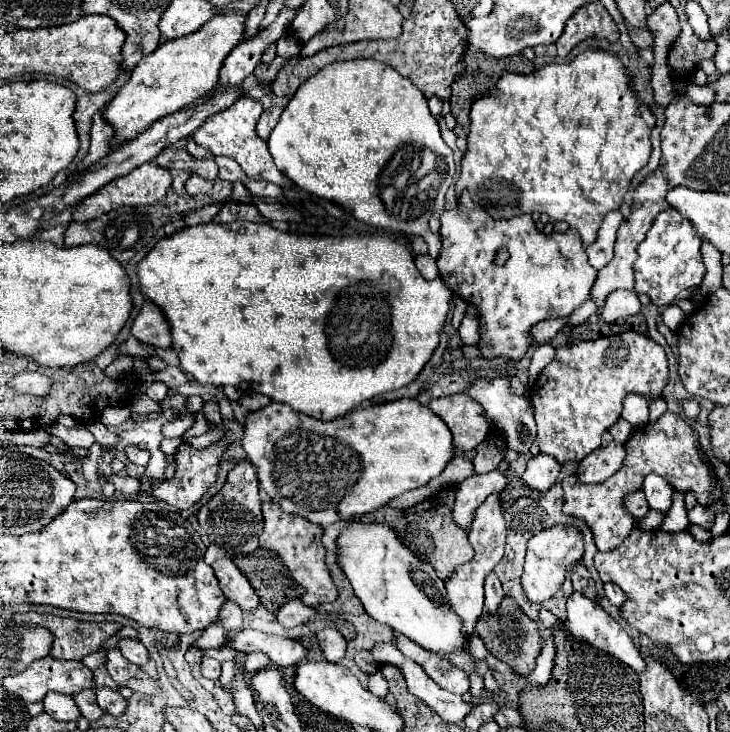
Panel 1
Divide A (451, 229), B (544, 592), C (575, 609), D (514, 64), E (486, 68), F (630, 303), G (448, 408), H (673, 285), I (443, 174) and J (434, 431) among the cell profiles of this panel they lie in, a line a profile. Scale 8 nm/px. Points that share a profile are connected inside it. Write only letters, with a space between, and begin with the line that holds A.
A
B
C
D E
F
G
H
I
J

